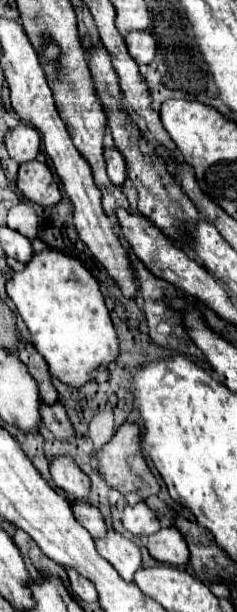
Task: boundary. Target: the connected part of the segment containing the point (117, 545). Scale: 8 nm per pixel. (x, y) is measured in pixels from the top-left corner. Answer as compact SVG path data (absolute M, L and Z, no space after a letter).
M110 530L104 540L98 540L96 548L126 582L132 582L136 570L142 568L138 546L114 530Z

